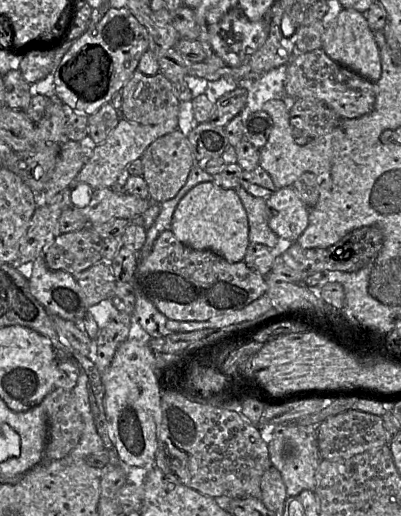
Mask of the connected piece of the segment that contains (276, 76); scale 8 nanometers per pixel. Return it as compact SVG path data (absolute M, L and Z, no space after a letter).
M283 65L253 80L238 80L238 86L243 86L248 91L246 106L239 114L243 124L251 112L262 110L267 101L285 97L286 74L287 65Z

